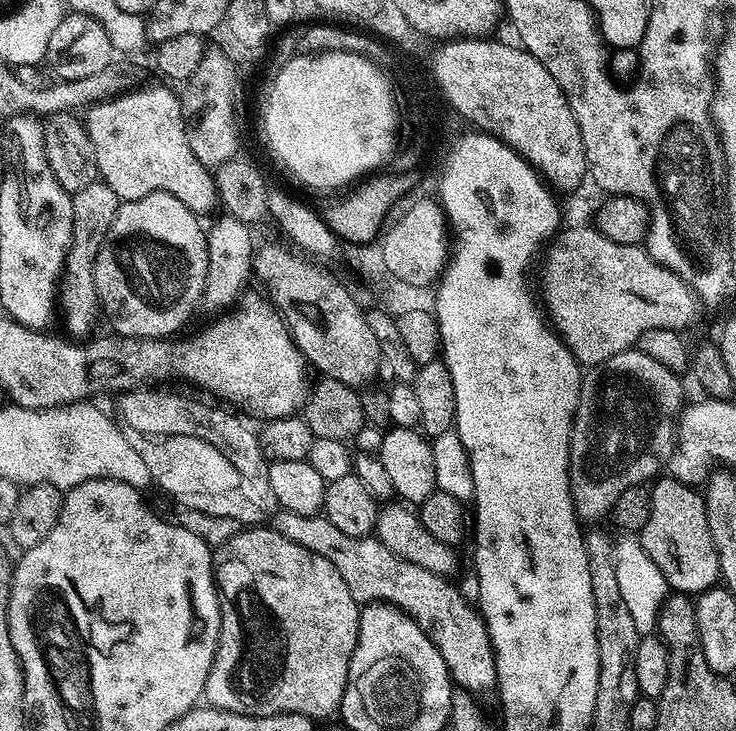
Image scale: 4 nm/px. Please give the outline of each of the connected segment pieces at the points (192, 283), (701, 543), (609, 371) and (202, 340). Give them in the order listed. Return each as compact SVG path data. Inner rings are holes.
M155 192L154 194L146 194L146 198L138 198L137 200L125 200L121 203L118 214L114 214L114 222L110 222L110 230L105 234L102 246L98 250L98 258L92 264L92 273L94 274L94 286L96 287L96 297L100 299L100 308L106 315L112 319L112 324L117 333L121 336L139 336L141 338L169 338L188 319L192 316L192 311L196 307L201 307L202 297L204 295L204 287L206 286L206 262L208 261L208 238L205 229L200 228L197 213L189 210L186 206L182 206L182 202L178 202L178 198L174 198L165 192Z
M671 478L657 479L650 491L650 522L638 533L641 546L650 554L650 562L662 570L662 578L666 578L672 592L699 594L717 587L720 580L718 550L714 538L710 538L703 495L693 485Z
M639 350L614 354L614 358L589 367L583 373L580 382L580 404L576 408L570 438L568 467L572 501L576 506L576 515L581 521L596 522L599 521L596 520L599 516L607 517L614 502L618 502L618 494L622 494L622 490L647 485L665 471L668 459L676 450L678 421L686 407L684 384L680 380L683 379L666 366L662 366L662 362Z
M271 306L244 308L233 320L218 321L216 326L206 329L193 340L174 345L168 352L168 358L169 366L186 379L238 404L245 404L264 416L265 421L293 415L303 405L310 391L309 369L304 355L292 341L284 317Z

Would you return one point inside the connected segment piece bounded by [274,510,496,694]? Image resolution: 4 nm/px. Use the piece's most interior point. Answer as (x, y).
(373, 573)

